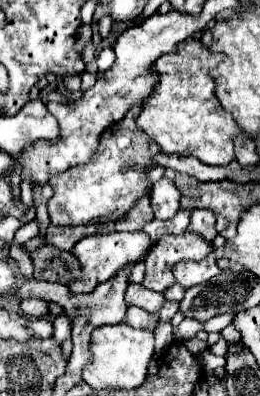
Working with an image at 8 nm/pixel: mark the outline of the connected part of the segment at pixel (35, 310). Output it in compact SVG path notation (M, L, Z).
M23 299L21 311L29 317L47 317L49 315L49 303L43 299Z

